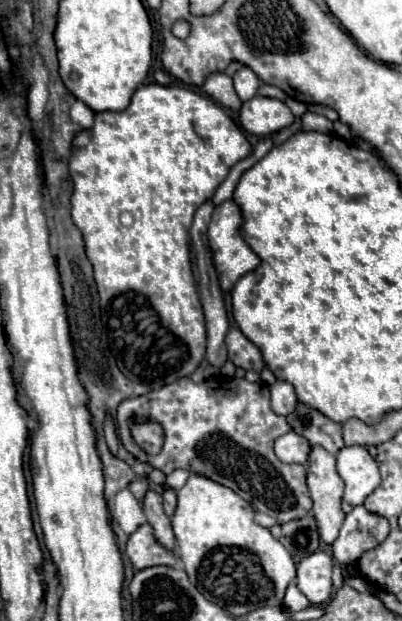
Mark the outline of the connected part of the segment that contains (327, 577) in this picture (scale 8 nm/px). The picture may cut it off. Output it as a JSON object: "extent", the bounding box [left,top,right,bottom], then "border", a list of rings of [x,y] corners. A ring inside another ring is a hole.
{"extent":[298,551,332,605],"border":[[[316,551],[298,563],[298,589],[308,597],[310,605],[322,605],[332,593],[332,557]]]}

